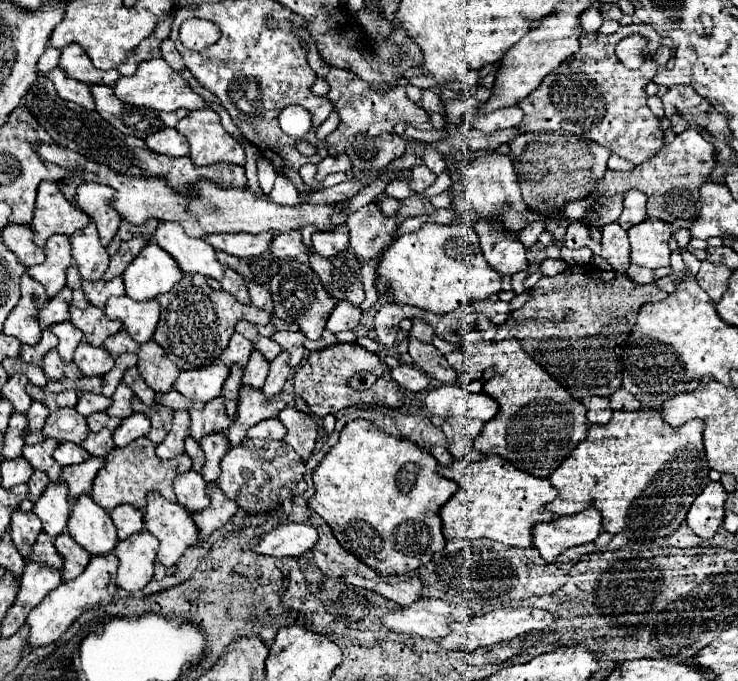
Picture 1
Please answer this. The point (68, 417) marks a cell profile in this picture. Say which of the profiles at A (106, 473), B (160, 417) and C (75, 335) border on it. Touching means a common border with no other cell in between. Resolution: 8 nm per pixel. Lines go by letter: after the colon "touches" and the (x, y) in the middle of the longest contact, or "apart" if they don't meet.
A: apart
B: apart
C: apart

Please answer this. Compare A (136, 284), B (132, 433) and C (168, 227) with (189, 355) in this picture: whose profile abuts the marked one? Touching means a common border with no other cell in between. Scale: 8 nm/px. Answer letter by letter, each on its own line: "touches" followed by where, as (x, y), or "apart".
A: touches (171, 288)
B: apart
C: touches (197, 273)

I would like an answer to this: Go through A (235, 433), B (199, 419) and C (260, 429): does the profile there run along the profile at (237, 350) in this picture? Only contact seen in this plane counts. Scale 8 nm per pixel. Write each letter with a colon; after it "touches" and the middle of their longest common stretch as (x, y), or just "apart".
A: apart
B: apart
C: apart

